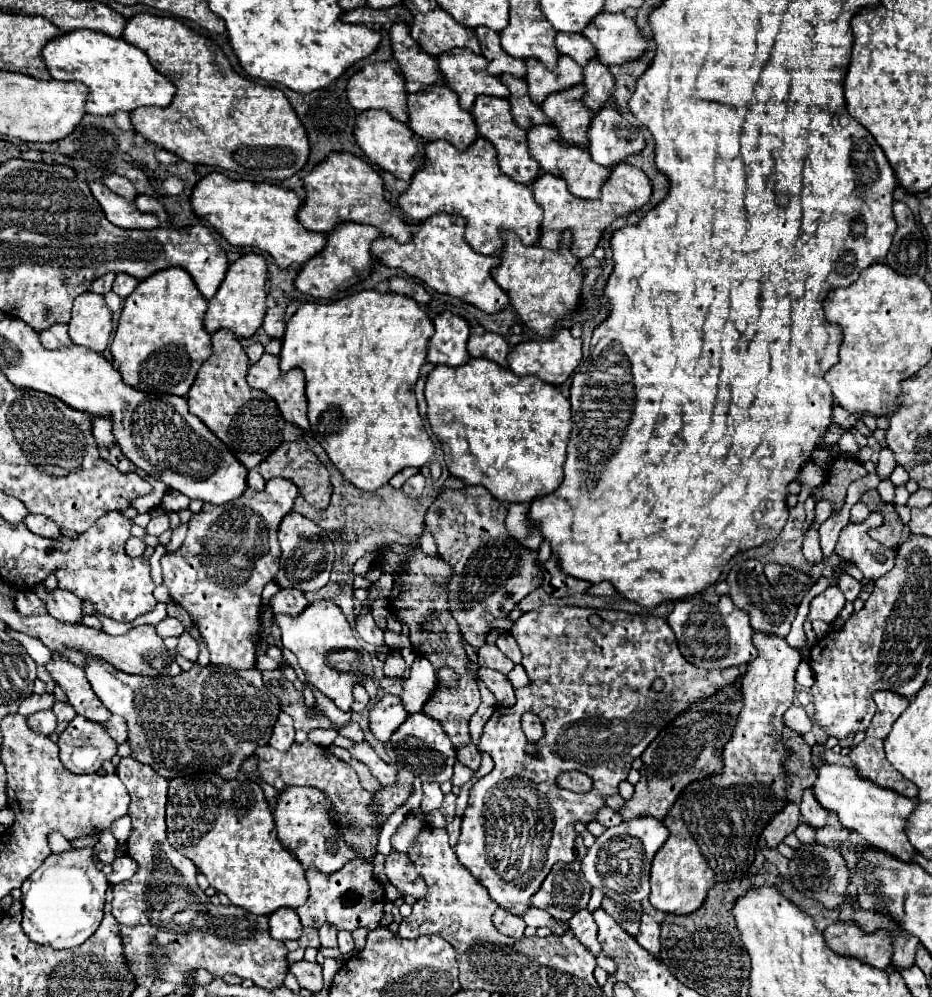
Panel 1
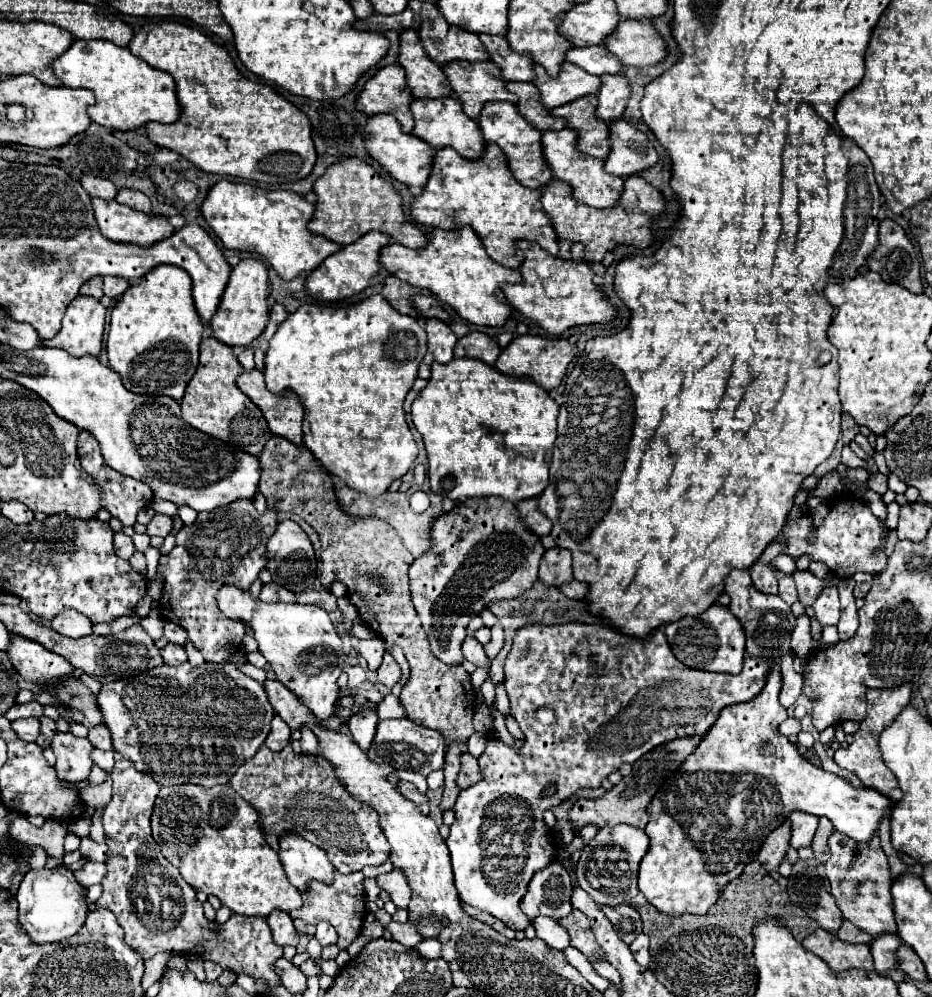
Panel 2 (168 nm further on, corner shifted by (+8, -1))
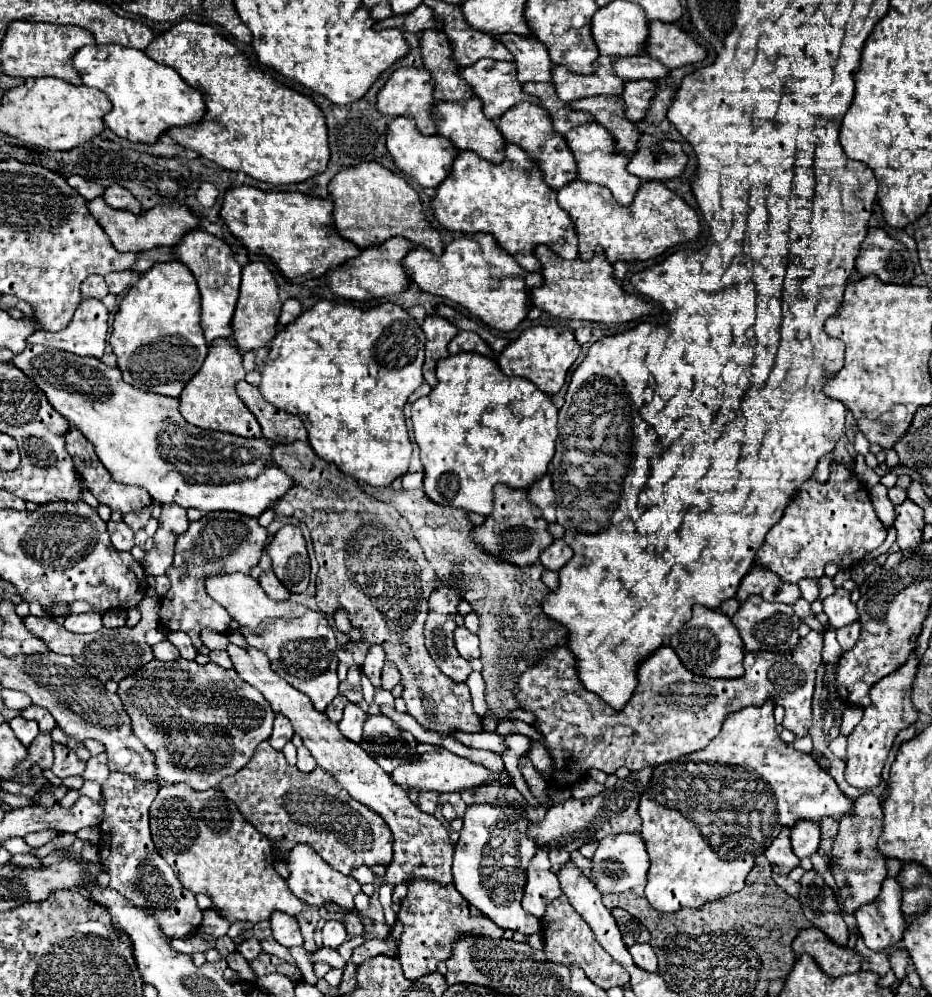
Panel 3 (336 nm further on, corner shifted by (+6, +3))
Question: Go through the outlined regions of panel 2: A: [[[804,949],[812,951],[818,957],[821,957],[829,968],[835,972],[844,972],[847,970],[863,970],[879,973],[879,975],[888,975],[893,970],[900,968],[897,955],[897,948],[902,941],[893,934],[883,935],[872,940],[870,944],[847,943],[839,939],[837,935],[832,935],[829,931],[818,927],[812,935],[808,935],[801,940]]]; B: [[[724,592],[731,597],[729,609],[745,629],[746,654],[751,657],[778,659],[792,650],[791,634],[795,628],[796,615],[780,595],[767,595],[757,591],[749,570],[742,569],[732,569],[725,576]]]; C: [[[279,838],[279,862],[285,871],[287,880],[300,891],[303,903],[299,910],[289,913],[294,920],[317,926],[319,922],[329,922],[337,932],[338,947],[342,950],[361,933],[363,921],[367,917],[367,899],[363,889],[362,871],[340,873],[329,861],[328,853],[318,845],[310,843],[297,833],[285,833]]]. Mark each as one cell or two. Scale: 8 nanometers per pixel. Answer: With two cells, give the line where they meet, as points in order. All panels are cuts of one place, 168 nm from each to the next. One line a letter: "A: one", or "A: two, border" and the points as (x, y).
A: two, border (870, 944), (872, 958), (874, 971)
B: one
C: two, border (335, 870), (331, 880), (327, 883), (314, 879), (300, 892)

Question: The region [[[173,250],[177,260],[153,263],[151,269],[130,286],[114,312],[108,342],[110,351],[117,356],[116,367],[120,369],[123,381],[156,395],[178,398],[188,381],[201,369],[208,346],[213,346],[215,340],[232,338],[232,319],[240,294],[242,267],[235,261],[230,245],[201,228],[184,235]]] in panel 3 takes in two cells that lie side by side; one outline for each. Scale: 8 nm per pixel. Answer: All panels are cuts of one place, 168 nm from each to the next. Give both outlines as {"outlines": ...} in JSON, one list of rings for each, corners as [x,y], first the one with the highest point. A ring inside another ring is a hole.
{"outlines":[[[[196,229],[184,235],[179,246],[173,246],[177,260],[191,270],[201,295],[201,327],[208,346],[215,340],[232,338],[232,319],[240,294],[242,267],[235,261],[230,245],[206,230]]],[[[173,260],[153,263],[151,269],[133,282],[129,292],[114,312],[112,330],[109,330],[109,349],[117,356],[117,366],[123,381],[132,387],[147,390],[164,397],[178,398],[185,385],[201,369],[207,358],[208,343],[201,327],[201,295],[197,280],[184,263]]]]}

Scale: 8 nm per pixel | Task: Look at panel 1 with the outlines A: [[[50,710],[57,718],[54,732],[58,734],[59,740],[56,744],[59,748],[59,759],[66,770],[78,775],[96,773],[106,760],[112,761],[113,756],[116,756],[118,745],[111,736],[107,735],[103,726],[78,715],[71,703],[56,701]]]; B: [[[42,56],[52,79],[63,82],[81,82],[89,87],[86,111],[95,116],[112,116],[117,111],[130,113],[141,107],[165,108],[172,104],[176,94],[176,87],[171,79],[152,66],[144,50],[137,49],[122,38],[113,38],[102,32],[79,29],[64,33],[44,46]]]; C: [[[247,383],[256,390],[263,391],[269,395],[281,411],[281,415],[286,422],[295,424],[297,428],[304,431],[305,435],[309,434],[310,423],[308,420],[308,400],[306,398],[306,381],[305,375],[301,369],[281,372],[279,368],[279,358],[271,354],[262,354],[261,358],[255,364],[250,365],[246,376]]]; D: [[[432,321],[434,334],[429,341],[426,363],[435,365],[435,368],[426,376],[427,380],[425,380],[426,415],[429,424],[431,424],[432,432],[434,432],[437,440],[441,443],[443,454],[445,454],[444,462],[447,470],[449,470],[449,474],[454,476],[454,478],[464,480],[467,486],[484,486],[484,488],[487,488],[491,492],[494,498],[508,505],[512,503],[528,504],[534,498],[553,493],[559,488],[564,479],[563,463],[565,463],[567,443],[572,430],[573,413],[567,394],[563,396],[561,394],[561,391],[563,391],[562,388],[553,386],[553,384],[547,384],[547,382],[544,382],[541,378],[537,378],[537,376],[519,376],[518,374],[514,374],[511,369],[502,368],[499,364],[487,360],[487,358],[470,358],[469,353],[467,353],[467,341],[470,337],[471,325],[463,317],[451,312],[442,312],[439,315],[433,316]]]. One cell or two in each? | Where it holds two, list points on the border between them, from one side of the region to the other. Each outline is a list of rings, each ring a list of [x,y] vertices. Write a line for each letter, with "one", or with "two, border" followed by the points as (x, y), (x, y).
A: two, border (78, 715), (67, 725), (58, 735)
B: one
C: one
D: two, border (470, 359), (457, 366), (445, 363), (435, 365)

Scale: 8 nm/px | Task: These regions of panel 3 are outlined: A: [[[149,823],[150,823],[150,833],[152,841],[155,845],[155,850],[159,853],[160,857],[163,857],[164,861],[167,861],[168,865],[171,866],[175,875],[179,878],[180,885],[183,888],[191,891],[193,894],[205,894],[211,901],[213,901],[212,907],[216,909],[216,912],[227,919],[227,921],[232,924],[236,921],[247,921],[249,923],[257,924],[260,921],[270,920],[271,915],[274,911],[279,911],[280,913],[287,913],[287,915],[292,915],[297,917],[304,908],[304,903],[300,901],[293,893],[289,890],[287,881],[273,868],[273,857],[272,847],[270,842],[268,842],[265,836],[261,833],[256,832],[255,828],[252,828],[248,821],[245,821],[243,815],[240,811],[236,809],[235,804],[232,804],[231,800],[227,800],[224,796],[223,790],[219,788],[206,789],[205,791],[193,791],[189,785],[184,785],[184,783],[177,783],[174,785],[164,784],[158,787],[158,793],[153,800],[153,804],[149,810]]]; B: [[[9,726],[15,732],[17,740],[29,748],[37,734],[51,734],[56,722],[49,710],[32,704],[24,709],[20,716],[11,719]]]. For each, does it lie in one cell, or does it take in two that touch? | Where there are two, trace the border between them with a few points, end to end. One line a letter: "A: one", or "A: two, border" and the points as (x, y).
A: one
B: two, border (20, 716), (33, 719), (40, 732)

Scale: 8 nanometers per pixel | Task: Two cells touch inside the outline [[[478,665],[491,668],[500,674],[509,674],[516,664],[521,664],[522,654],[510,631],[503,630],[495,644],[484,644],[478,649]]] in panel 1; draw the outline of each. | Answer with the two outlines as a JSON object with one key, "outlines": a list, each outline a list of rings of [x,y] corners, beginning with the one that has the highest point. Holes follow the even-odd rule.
{"outlines":[[[[503,630],[503,632],[499,634],[495,645],[497,645],[497,648],[499,648],[513,664],[521,664],[522,654],[520,648],[518,648],[517,641],[511,636],[510,631]]],[[[484,644],[478,649],[478,665],[484,668],[491,668],[500,674],[509,674],[515,664],[497,648],[495,644]]]]}

